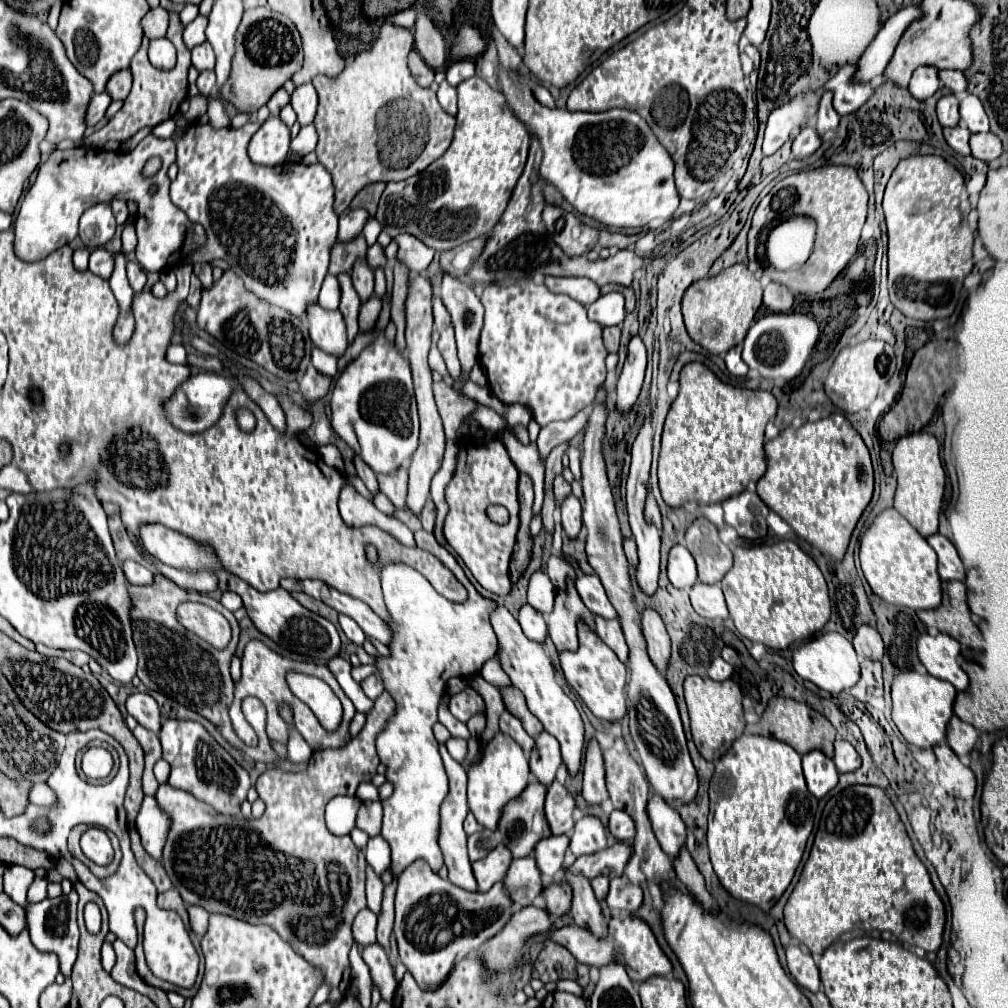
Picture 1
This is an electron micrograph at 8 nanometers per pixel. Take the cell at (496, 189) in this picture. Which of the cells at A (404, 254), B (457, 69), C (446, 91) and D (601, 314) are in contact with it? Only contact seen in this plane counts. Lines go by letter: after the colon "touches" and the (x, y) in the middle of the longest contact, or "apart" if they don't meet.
A: touches (416, 238)
B: touches (464, 80)
C: touches (456, 102)
D: apart

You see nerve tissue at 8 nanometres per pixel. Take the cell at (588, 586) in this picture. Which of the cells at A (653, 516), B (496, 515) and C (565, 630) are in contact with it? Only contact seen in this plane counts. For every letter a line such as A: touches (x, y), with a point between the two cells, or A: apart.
A: apart
B: apart
C: touches (582, 600)

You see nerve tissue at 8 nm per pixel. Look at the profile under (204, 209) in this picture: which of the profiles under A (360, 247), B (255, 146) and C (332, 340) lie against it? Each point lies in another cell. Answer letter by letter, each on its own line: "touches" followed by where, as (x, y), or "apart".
A: touches (329, 256)
B: touches (255, 162)
C: touches (307, 308)

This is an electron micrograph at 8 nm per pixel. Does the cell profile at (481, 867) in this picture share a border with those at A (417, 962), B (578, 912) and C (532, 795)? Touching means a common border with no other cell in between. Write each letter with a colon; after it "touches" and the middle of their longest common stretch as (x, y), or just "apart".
A: touches (489, 888)
B: apart
C: touches (506, 848)

